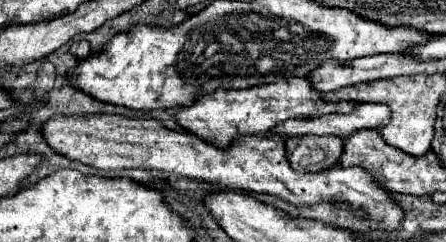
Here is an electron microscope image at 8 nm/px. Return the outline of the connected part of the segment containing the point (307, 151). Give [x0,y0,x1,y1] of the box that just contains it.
[287,136,343,172]

